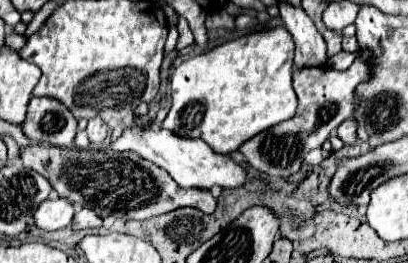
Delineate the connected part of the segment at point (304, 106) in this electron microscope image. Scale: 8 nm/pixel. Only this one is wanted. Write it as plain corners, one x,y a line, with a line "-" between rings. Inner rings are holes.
359,53
347,71
335,71
329,67
293,69
293,89
299,97
299,107
295,117
255,135
245,145
241,145
239,151
247,157
249,165
261,173
273,177
289,177
297,173
303,165
303,155
313,149
319,149
327,141
329,133
337,129
341,121
353,115
357,105
357,99
353,95
355,87
361,81
369,81
369,79
371,79
371,71
369,71
367,53

